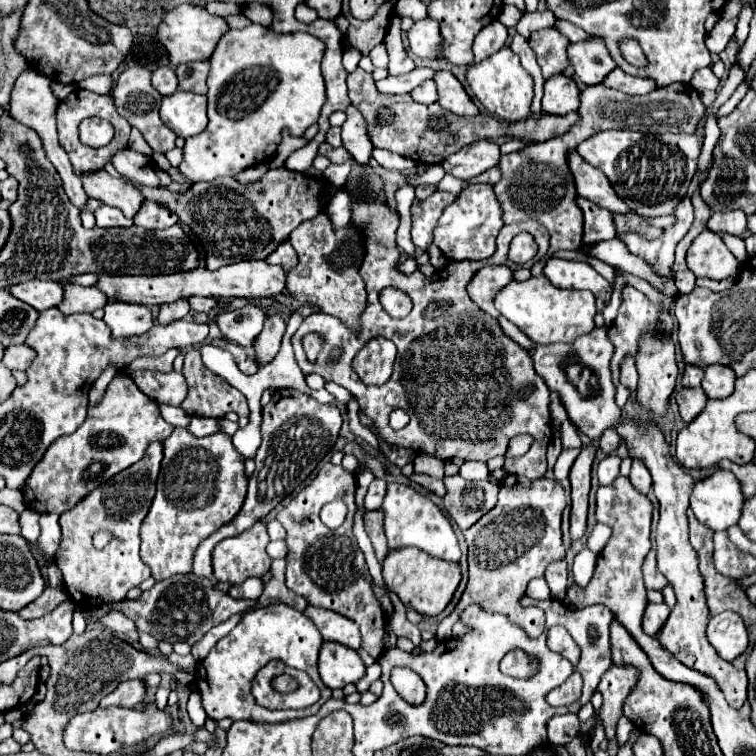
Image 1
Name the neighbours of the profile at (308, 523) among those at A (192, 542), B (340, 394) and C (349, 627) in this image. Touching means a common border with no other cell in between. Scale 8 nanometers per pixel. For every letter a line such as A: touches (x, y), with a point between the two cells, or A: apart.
A: apart
B: apart
C: touches (343, 616)

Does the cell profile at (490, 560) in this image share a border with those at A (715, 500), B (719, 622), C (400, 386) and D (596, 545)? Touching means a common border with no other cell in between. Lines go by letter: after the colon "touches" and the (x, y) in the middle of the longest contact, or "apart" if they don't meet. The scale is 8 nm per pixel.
A: apart
B: apart
C: touches (527, 477)
D: apart

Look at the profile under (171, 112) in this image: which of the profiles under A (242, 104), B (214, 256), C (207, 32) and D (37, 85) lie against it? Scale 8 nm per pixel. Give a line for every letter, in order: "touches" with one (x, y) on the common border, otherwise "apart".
A: touches (207, 118)
B: apart
C: apart
D: apart

